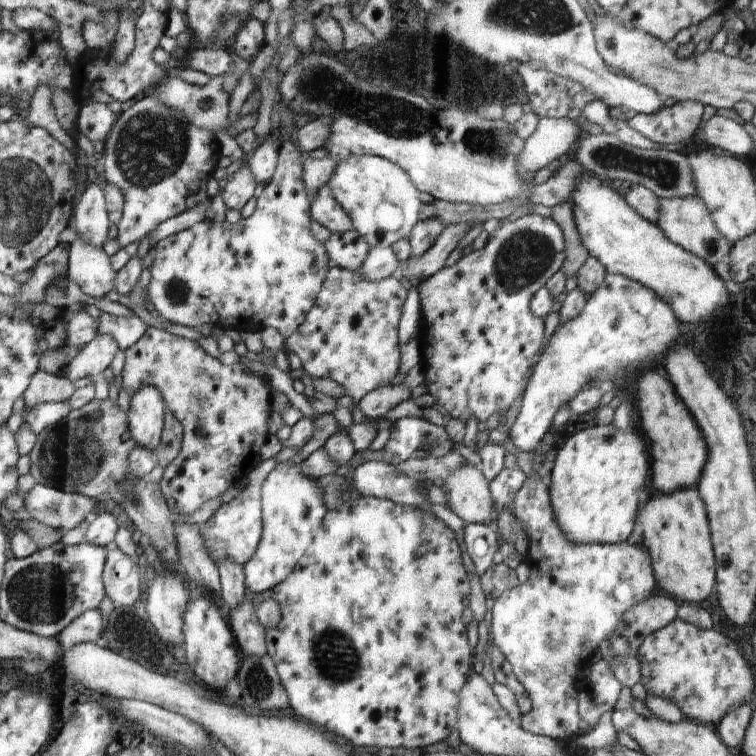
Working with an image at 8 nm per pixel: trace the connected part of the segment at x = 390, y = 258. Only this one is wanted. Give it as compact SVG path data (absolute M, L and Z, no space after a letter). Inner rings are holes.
M371 247L359 270L368 280L379 280L397 275L399 260L390 247Z

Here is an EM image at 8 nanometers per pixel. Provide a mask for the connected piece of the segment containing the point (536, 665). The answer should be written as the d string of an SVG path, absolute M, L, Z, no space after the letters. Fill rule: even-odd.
M535 473L526 478L515 494L512 513L528 533L528 552L522 559L529 566L530 574L524 584L503 592L492 607L494 646L505 656L514 676L522 683L530 697L530 712L521 715L520 725L529 733L544 735L565 744L582 732L577 696L583 694L585 673L590 667L590 655L600 640L609 640L624 612L633 604L648 598L656 586L651 558L640 544L627 541L607 545L581 545L569 542L557 524L549 495L549 487L541 483Z

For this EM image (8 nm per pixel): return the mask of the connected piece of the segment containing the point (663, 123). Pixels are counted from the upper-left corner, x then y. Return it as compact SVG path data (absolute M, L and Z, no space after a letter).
M676 101L671 107L662 107L653 115L635 113L626 122L630 128L652 140L658 146L684 142L695 135L702 122L704 105L701 102Z

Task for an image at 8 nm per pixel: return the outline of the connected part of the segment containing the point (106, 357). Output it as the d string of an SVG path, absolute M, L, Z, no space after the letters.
M98 333L80 348L72 360L65 364L61 369L62 376L72 383L78 378L106 373L118 349L118 343L113 337Z

